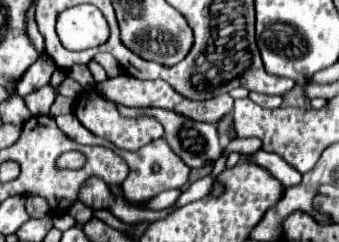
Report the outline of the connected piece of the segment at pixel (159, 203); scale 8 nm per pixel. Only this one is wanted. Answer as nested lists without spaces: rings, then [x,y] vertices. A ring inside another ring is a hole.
[[[172,189],[172,191],[164,191],[164,193],[156,195],[154,199],[146,201],[142,207],[144,207],[144,209],[166,209],[166,207],[174,205],[178,197],[180,197],[180,191],[178,191],[178,189]]]

